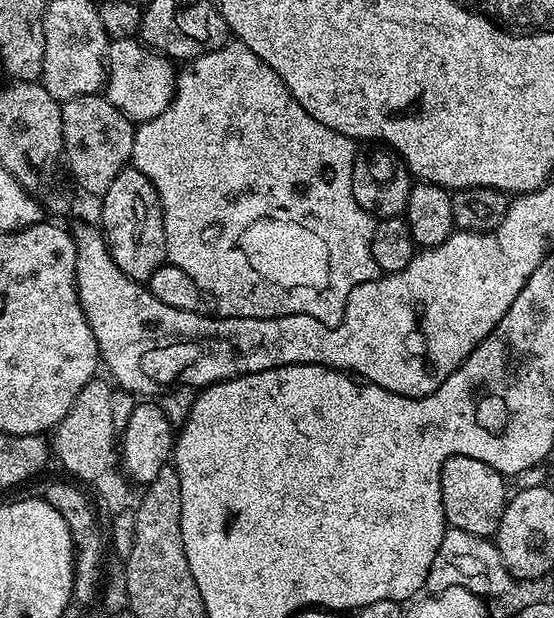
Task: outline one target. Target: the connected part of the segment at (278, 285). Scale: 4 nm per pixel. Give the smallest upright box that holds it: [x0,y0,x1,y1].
[130,41,378,325]

